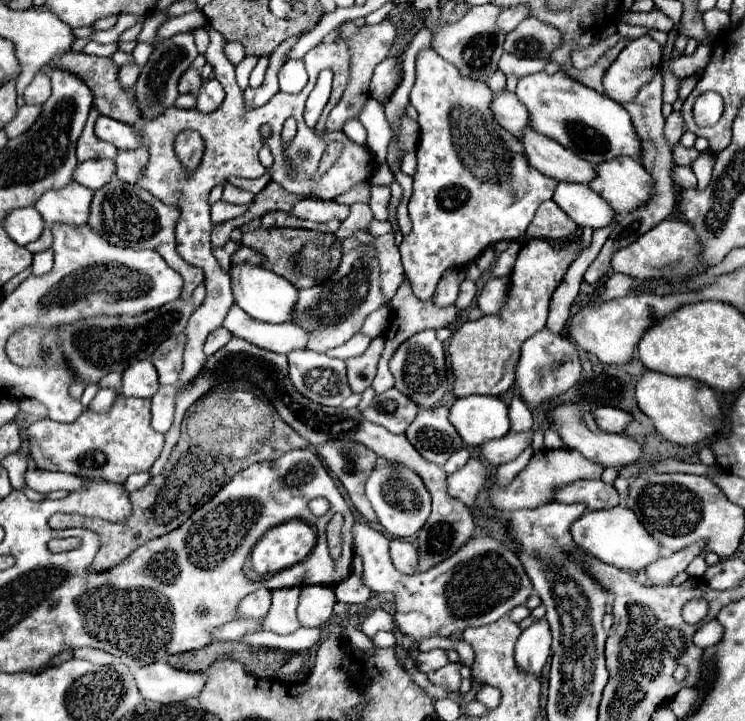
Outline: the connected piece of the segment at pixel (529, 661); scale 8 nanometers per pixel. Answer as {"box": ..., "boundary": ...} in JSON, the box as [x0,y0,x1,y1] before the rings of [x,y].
{"box":[516,618,550,674],"boundary":[[[546,618],[534,622],[530,628],[522,632],[522,636],[516,642],[516,664],[524,672],[534,672],[540,674],[542,666],[546,664],[550,656],[550,626]]]}

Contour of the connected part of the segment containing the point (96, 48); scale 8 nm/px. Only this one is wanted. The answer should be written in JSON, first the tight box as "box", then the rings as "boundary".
{"box":[84,42,116,56],"boundary":[[[88,42],[84,46],[84,52],[96,54],[96,56],[112,56],[116,50],[116,44],[98,44],[98,42]]]}

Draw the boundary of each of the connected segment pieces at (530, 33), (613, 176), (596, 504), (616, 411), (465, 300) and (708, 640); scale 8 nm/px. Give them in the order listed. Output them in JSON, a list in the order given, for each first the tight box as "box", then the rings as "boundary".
[{"box":[504,18,560,58],"boundary":[[[524,18],[512,32],[506,34],[504,50],[516,58],[544,58],[560,46],[560,32],[536,18]]]},{"box":[590,158,654,216],"boundary":[[[614,158],[596,170],[596,182],[590,182],[590,188],[600,192],[620,216],[638,210],[652,198],[654,180],[638,160]]]},{"box":[556,480,620,510],"boundary":[[[580,480],[574,484],[568,484],[556,492],[558,502],[582,502],[590,510],[600,508],[612,508],[620,504],[620,496],[612,484],[606,484],[602,480]]]},{"box":[594,406,634,432],"boundary":[[[602,406],[594,414],[596,414],[598,428],[608,430],[608,432],[624,432],[626,426],[634,420],[630,412],[624,412],[620,408],[612,408],[612,406]]]},{"box":[456,280,478,310],"boundary":[[[464,280],[464,282],[460,284],[460,296],[458,296],[458,300],[456,300],[456,306],[458,306],[460,310],[468,308],[468,306],[472,304],[472,300],[476,298],[476,294],[478,294],[476,284],[474,284],[472,280]]]},{"box":[694,620,722,648],"boundary":[[[712,620],[712,622],[706,622],[702,624],[696,634],[694,634],[694,642],[700,646],[700,648],[710,648],[714,644],[718,644],[722,640],[722,624],[718,620]]]}]

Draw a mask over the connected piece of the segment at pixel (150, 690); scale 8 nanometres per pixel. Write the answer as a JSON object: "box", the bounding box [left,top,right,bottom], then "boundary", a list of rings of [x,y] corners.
{"box":[136,662,208,704],"boundary":[[[154,662],[136,672],[140,694],[158,704],[182,702],[200,694],[208,680],[208,672],[186,672],[170,666],[168,662]]]}

